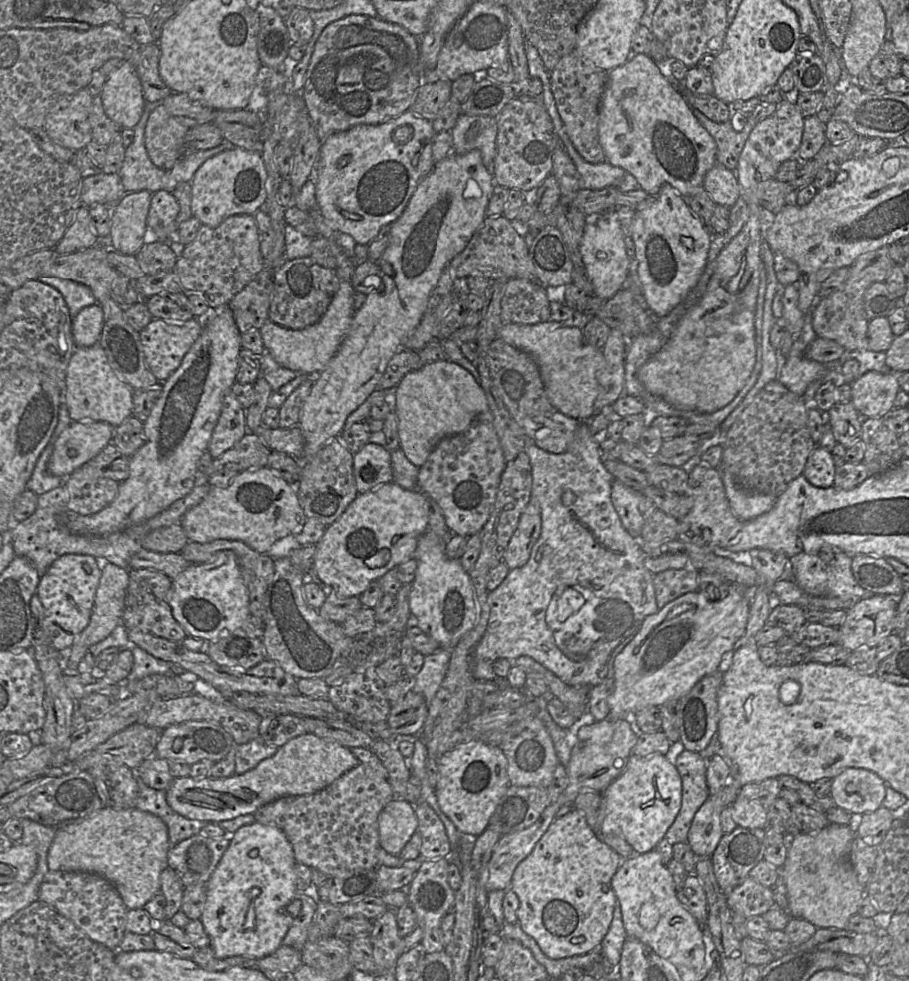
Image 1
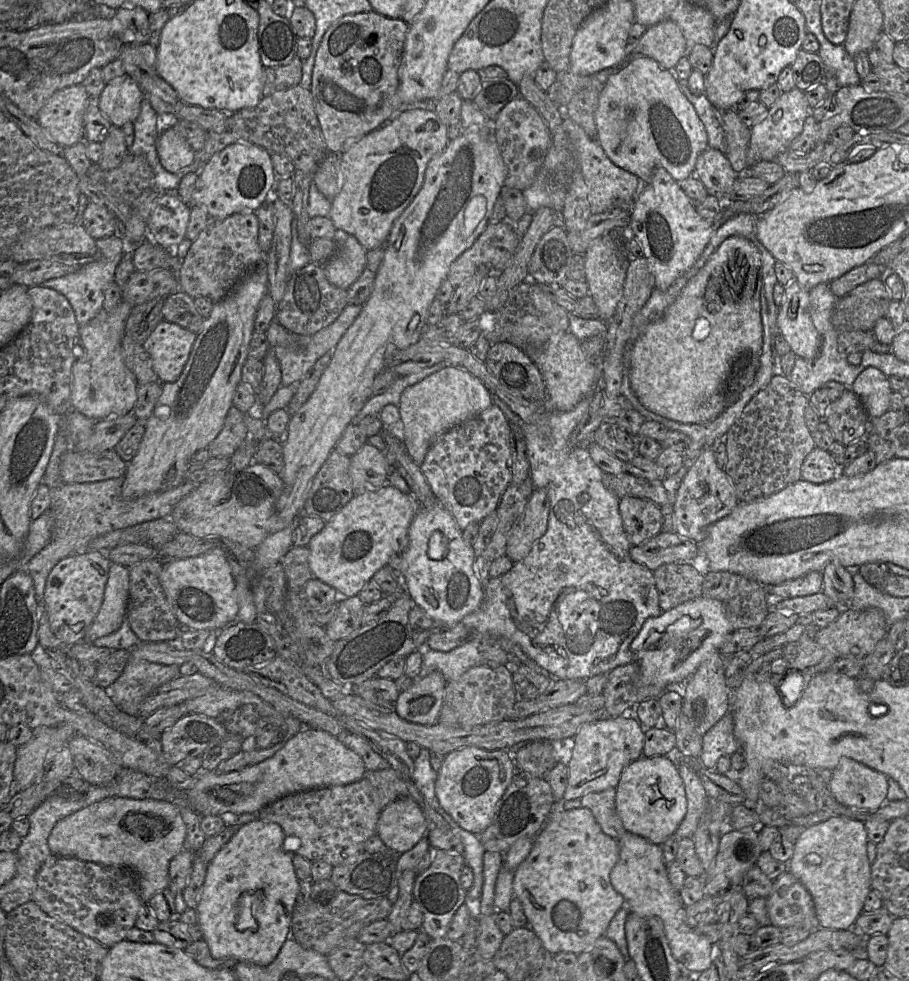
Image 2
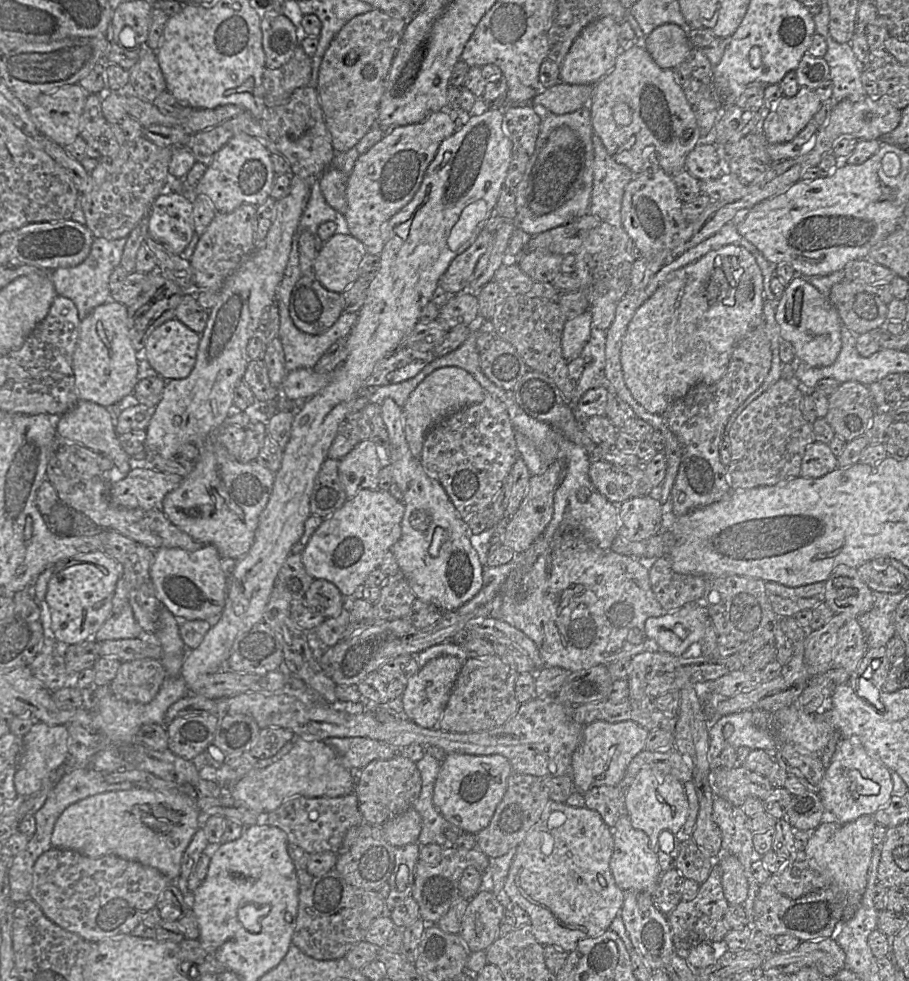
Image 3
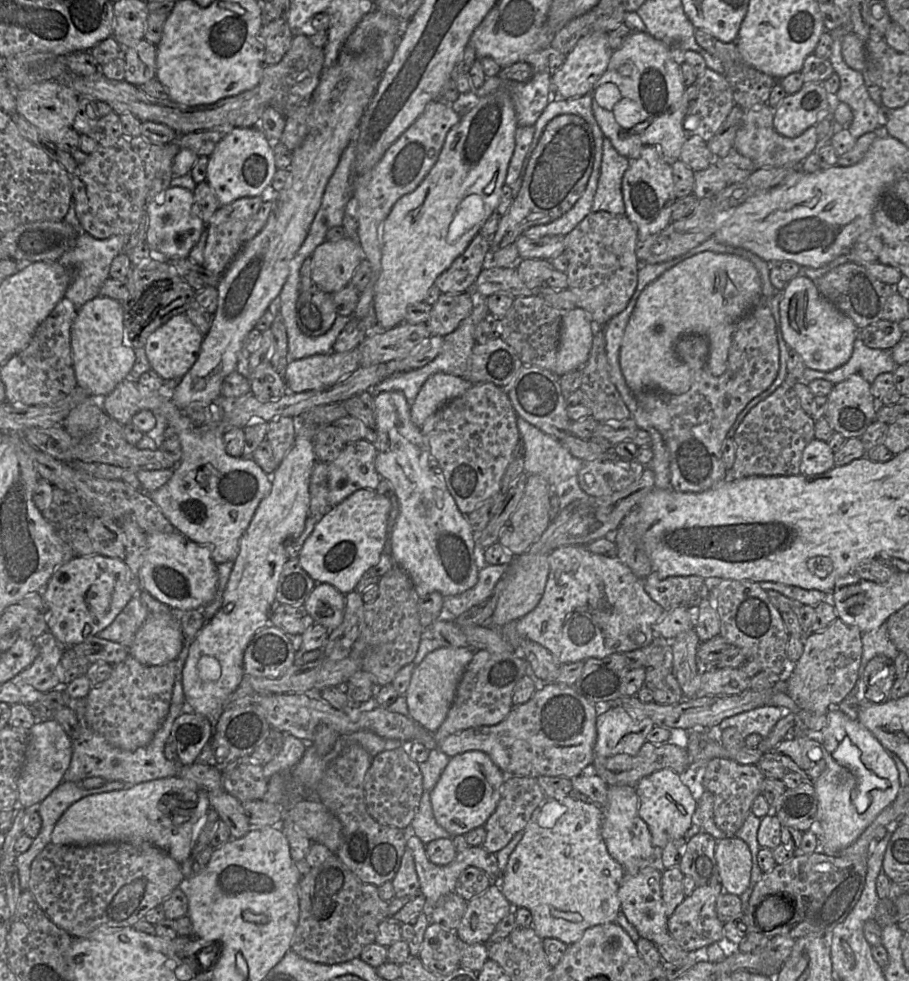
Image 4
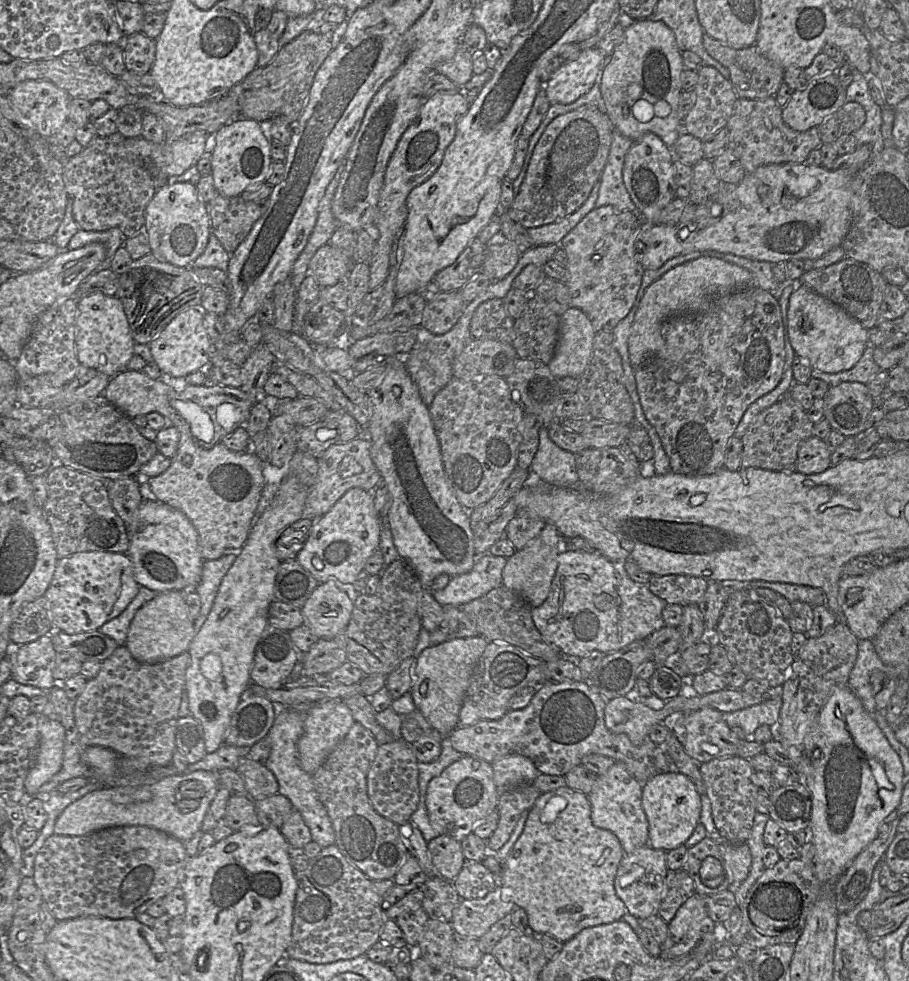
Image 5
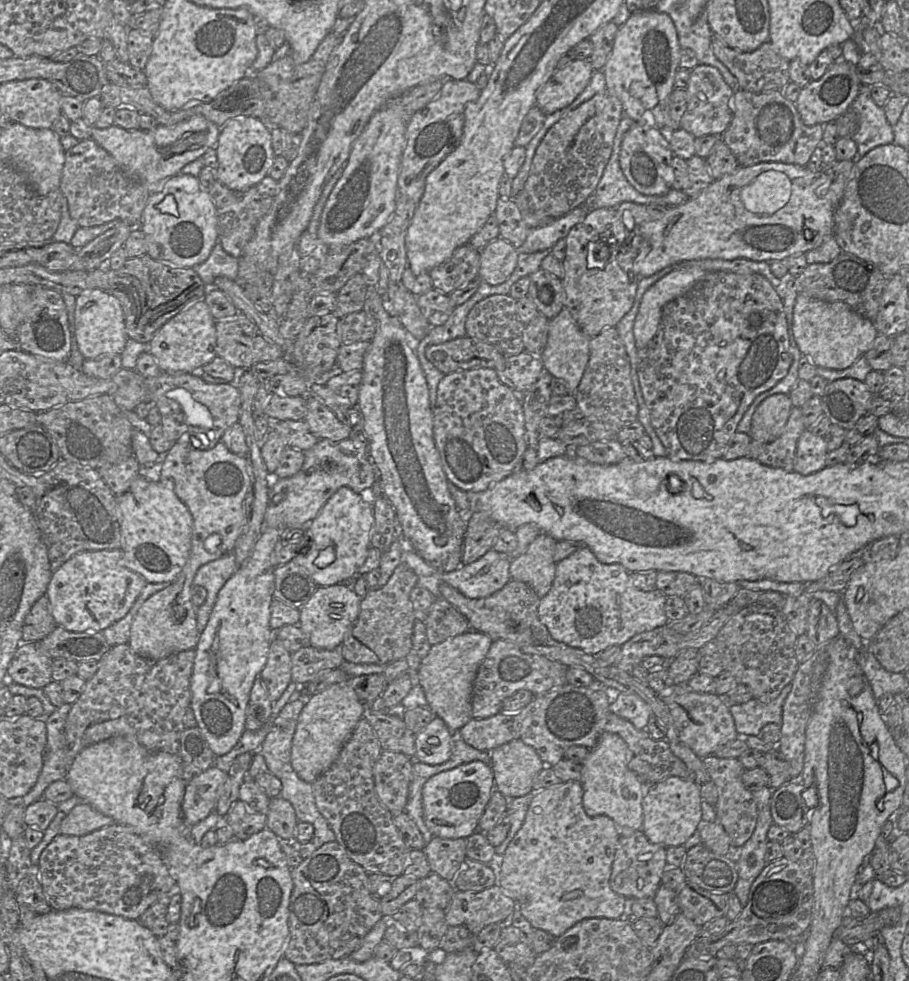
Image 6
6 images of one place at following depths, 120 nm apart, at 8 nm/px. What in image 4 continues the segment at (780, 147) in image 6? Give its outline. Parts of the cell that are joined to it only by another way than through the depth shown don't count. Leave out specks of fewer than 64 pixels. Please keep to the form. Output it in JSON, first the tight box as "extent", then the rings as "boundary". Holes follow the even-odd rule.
{"extent":[733,103,819,169],"boundary":[[[768,103],[745,109],[741,126],[736,132],[733,149],[749,158],[756,169],[800,166],[805,158],[819,148],[817,127],[812,126],[796,138],[780,135],[774,128],[774,109]]]}

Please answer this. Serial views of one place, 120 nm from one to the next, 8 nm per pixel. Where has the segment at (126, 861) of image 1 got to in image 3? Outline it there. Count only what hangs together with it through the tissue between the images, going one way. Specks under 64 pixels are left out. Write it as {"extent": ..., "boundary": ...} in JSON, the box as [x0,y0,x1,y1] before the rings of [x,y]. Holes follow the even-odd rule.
{"extent":[51,787,200,883],"boundary":[[[141,787],[110,791],[80,800],[57,819],[51,844],[89,858],[114,855],[159,870],[171,883],[180,876],[181,859],[199,829],[200,810],[184,793],[169,793]]]}

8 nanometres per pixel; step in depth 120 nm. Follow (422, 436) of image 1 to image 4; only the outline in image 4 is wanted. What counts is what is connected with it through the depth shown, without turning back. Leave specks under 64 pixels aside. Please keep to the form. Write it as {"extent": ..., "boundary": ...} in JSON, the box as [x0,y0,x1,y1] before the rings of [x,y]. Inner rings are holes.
{"extent":[411,373,473,427],"boundary":[[[447,373],[430,376],[411,406],[411,420],[422,427],[425,420],[451,400],[462,396],[473,384],[463,377]]]}

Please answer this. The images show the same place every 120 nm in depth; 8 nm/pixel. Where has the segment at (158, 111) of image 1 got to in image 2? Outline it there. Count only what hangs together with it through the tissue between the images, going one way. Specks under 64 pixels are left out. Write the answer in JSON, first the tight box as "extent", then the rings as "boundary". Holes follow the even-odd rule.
{"extent":[156,127,195,173],"boundary":[[[174,127],[160,132],[156,149],[161,165],[170,173],[179,172],[195,160],[195,151]]]}

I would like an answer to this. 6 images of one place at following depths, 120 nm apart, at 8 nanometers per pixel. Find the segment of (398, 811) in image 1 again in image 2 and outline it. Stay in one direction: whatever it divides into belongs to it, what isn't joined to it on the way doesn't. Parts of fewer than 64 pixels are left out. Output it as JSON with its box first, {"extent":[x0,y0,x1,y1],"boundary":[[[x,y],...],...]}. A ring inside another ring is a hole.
{"extent":[377,797,426,853],"boundary":[[[401,797],[389,803],[380,813],[377,834],[386,846],[398,853],[411,849],[420,839],[426,838],[426,818],[420,806],[410,797]]]}

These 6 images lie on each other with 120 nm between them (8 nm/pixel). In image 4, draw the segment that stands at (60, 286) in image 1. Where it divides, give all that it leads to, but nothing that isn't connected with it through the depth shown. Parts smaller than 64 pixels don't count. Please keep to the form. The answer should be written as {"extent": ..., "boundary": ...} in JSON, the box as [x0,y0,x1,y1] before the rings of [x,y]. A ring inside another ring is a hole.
{"extent":[58,234,129,311],"boundary":[[[79,234],[75,246],[65,252],[58,262],[71,273],[71,282],[65,292],[77,311],[88,301],[100,296],[103,283],[110,277],[110,266],[113,259],[125,251],[129,236],[115,235],[107,239],[96,239],[90,234]]]}

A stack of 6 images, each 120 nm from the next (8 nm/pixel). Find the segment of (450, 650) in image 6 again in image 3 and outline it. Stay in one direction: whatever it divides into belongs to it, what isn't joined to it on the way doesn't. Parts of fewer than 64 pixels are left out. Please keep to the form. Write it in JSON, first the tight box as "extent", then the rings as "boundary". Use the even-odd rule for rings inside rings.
{"extent":[402,655,464,729],"boundary":[[[451,655],[430,660],[408,681],[402,694],[403,710],[414,723],[429,729],[438,729],[439,721],[449,700],[451,691],[464,662]]]}

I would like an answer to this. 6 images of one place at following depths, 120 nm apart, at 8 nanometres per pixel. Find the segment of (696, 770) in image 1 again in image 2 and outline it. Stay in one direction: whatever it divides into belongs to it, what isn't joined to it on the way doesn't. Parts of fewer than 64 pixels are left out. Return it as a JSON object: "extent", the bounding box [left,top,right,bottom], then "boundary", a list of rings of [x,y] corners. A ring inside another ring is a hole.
{"extent":[675,762,709,839],"boundary":[[[678,762],[678,771],[684,782],[687,812],[675,831],[675,835],[679,839],[692,838],[702,814],[708,808],[709,797],[699,776],[689,764]]]}

